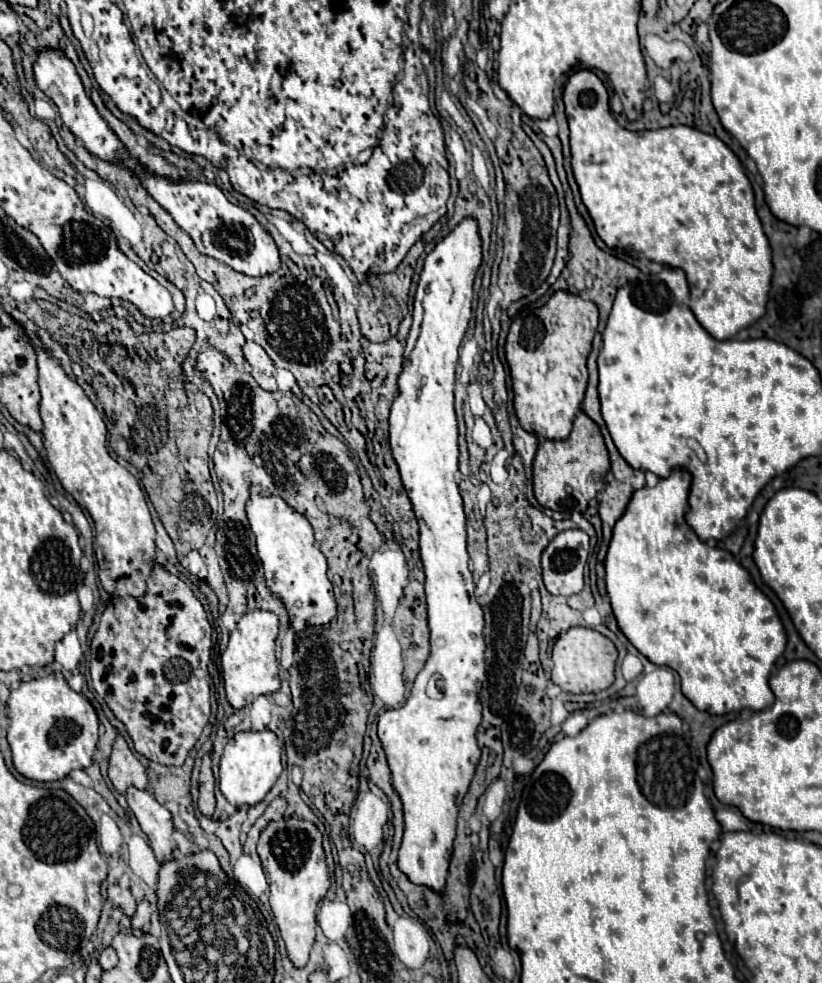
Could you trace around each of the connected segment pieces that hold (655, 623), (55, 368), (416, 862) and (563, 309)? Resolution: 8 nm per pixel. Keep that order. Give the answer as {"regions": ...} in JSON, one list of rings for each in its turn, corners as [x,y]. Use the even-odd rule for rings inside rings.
{"regions":[[[[674,469],[672,475],[660,479],[656,487],[642,487],[632,495],[624,515],[614,527],[604,563],[612,611],[622,633],[644,657],[656,665],[678,671],[682,693],[694,707],[710,715],[742,709],[762,711],[774,703],[768,677],[776,659],[784,653],[786,631],[772,601],[754,585],[750,573],[732,553],[714,547],[708,549],[686,523],[690,483],[692,475],[686,469]]],[[[30,337],[30,343],[36,347],[38,353],[38,369],[40,369],[40,391],[42,391],[42,403],[40,403],[40,415],[44,421],[44,447],[46,457],[54,473],[58,475],[62,487],[78,501],[80,507],[88,509],[88,513],[94,519],[94,553],[98,559],[98,577],[102,587],[114,595],[114,597],[142,597],[146,593],[146,579],[152,575],[152,569],[156,567],[156,529],[150,519],[150,511],[144,499],[144,493],[136,481],[134,475],[130,475],[122,465],[118,465],[116,459],[108,455],[106,449],[106,425],[96,411],[94,403],[86,397],[84,389],[70,381],[70,377],[64,373],[60,363],[50,355],[48,349],[42,347],[40,339]]],[[[474,219],[460,221],[454,231],[442,239],[426,257],[420,273],[418,291],[414,297],[412,329],[404,349],[404,371],[398,379],[400,393],[390,411],[390,445],[398,463],[402,483],[414,505],[420,525],[420,557],[426,573],[426,603],[430,627],[430,657],[416,675],[408,701],[400,709],[388,709],[378,719],[378,739],[384,747],[388,767],[392,771],[392,787],[400,795],[404,807],[404,837],[398,851],[398,869],[416,885],[424,885],[434,893],[444,893],[446,875],[452,857],[452,843],[456,835],[458,807],[468,791],[476,765],[480,761],[480,747],[476,741],[476,727],[482,721],[482,703],[478,693],[486,675],[484,661],[484,613],[474,599],[472,573],[468,569],[466,553],[466,517],[462,511],[462,497],[456,483],[458,473],[458,421],[454,405],[454,387],[458,347],[468,329],[472,315],[472,283],[482,261],[482,241]]],[[[558,291],[536,311],[522,311],[506,339],[506,359],[512,375],[514,409],[526,431],[544,439],[566,439],[584,401],[588,385],[586,359],[598,327],[598,307],[578,295]]]]}

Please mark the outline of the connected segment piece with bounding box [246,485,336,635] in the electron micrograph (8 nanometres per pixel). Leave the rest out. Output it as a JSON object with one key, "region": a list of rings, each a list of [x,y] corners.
{"region":[[[258,485],[250,487],[246,517],[252,533],[256,535],[256,549],[264,567],[266,583],[270,591],[284,601],[288,613],[294,617],[296,633],[300,635],[306,623],[330,623],[336,615],[334,591],[326,575],[326,557],[314,543],[314,529],[308,519],[290,507],[280,495],[262,495]]]}

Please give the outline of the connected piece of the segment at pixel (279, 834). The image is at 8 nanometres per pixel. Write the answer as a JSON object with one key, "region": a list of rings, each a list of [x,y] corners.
{"region":[[[296,815],[270,821],[258,839],[258,855],[270,885],[270,907],[280,927],[288,957],[296,967],[304,967],[316,935],[316,907],[330,887],[326,855],[322,849],[322,833],[312,821]]]}

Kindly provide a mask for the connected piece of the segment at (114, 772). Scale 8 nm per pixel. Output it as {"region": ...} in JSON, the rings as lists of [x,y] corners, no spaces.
{"region":[[[120,733],[116,735],[116,741],[112,745],[108,777],[120,793],[126,793],[126,787],[146,789],[148,785],[148,775],[144,765],[136,759],[136,755],[130,751],[126,739]]]}

